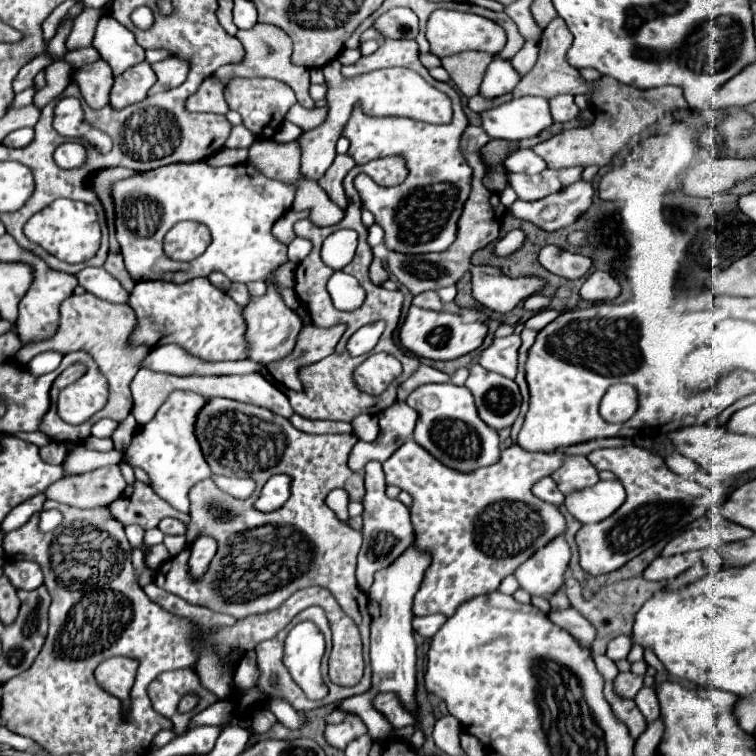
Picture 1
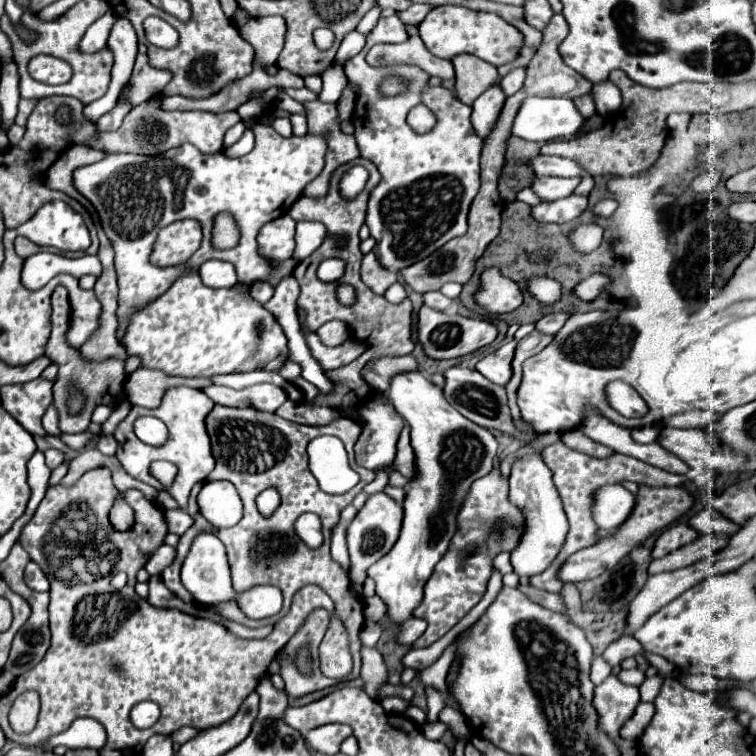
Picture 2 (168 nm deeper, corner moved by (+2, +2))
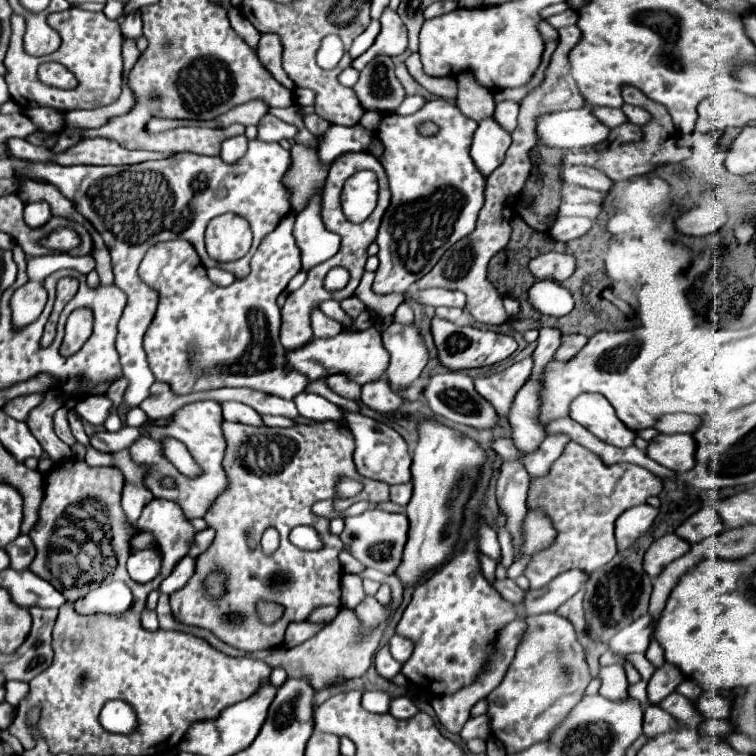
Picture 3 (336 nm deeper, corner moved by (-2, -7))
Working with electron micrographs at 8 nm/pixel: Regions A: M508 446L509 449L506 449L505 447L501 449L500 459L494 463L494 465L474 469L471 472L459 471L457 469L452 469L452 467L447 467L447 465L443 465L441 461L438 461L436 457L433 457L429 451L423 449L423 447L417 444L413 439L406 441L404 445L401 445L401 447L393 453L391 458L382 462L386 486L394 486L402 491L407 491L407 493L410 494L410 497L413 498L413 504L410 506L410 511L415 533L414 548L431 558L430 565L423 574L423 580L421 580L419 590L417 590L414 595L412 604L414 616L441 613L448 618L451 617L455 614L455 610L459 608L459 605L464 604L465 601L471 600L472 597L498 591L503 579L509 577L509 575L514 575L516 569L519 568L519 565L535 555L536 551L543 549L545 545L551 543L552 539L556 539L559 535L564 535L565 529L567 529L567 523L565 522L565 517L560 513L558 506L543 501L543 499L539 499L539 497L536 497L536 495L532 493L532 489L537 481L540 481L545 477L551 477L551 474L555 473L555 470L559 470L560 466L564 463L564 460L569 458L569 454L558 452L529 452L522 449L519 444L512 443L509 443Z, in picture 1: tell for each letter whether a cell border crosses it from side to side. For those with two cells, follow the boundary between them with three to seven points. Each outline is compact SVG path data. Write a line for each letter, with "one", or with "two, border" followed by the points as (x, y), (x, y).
A: one

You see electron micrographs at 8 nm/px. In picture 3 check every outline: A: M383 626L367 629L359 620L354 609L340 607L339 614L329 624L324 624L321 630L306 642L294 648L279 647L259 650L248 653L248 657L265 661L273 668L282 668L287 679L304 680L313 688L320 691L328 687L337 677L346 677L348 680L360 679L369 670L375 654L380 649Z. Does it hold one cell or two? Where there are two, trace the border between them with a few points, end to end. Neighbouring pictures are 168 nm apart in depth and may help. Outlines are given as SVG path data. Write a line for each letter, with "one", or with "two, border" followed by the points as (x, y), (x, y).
A: one

